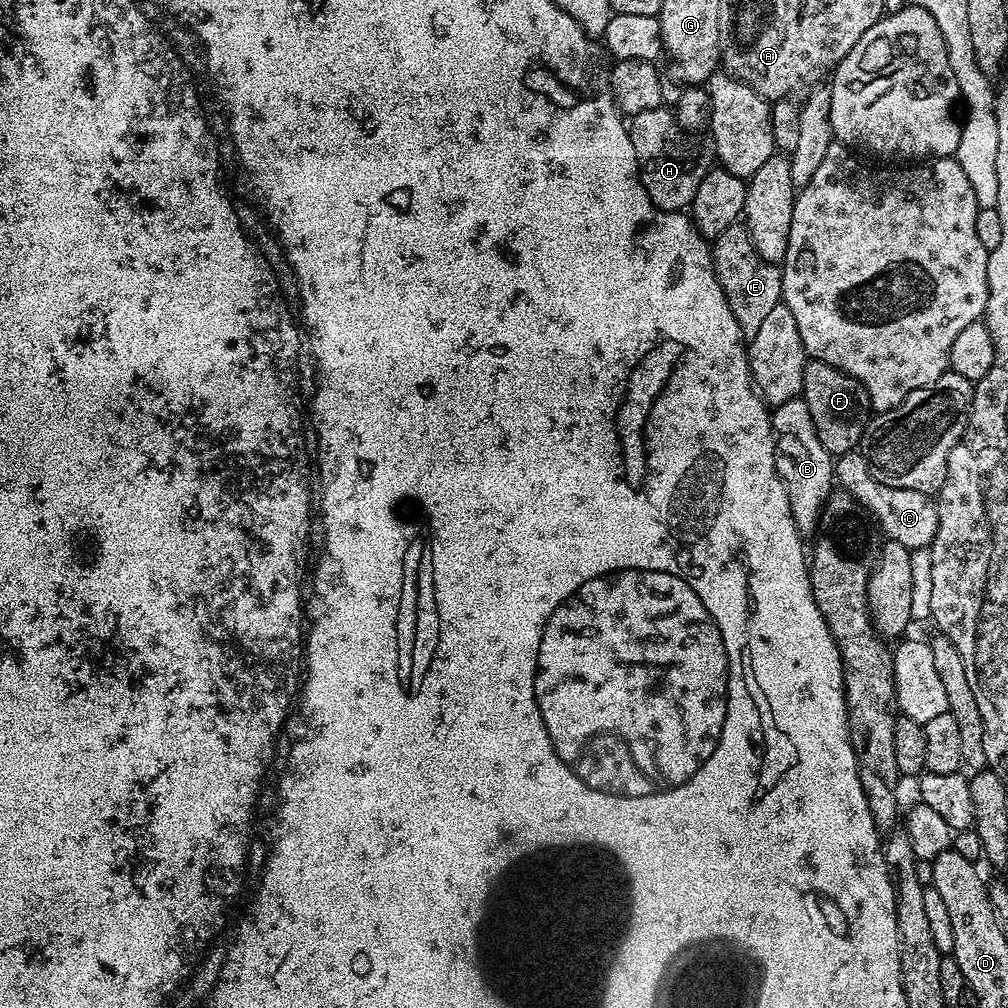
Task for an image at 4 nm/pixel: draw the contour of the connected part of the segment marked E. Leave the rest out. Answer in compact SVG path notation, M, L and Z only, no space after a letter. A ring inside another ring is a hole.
M740 222L726 226L726 230L711 241L710 247L714 274L730 302L730 310L734 310L734 318L738 318L738 326L745 337L750 338L758 334L762 318L768 317L770 310L782 302L780 268L760 257L758 250L754 250L748 229Z

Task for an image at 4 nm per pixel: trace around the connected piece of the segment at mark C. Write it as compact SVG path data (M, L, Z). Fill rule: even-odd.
M859 450L835 457L834 480L843 491L849 492L878 525L879 531L894 542L902 542L909 550L928 548L936 536L936 501L929 493L918 490L902 490L898 486L886 486L874 478L868 459Z

